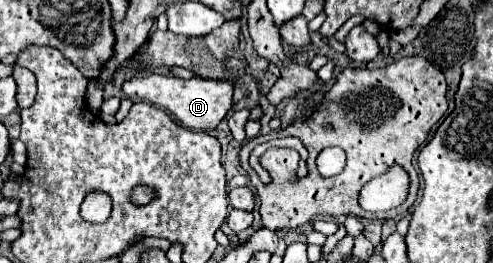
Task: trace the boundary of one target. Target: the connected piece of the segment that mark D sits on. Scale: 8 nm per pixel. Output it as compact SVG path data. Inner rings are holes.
M150 74L144 78L132 78L124 84L124 94L128 98L140 98L154 106L166 108L176 120L192 130L212 130L218 126L224 116L234 108L234 82L232 80L210 80L210 78L176 78L176 76L158 76ZM224 110L224 112L220 112ZM228 110L228 112L226 112Z

